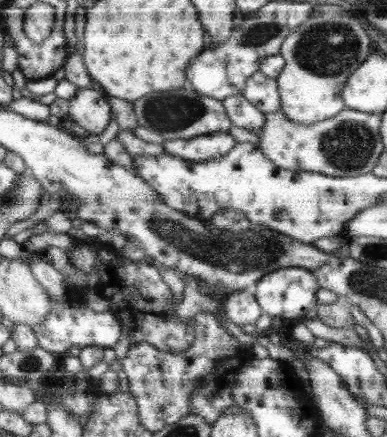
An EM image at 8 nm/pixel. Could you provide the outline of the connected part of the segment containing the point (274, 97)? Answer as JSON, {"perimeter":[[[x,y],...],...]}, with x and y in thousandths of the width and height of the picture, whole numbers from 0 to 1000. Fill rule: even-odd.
{"perimeter":[[[669,160],[641,176],[623,217],[682,261],[713,256],[726,243],[713,181]]]}

